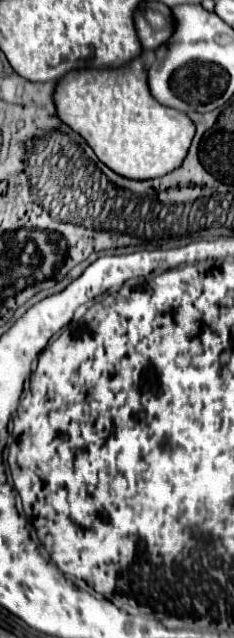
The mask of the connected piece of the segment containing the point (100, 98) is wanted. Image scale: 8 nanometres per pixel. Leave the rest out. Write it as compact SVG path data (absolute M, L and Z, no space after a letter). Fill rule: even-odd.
M145 55L131 59L129 63L117 69L75 69L61 77L55 85L53 103L57 109L57 117L69 125L75 133L79 133L87 145L95 151L95 155L115 173L131 177L131 179L155 179L175 171L191 145L195 135L193 121L179 113L177 109L163 107L157 103L147 87L147 73L145 73Z

